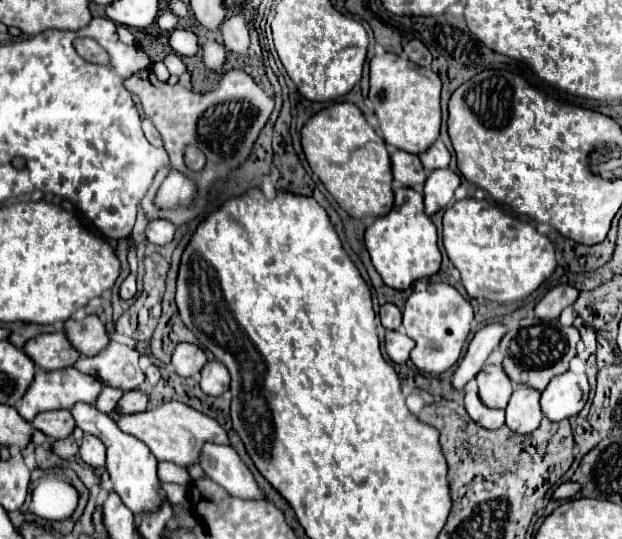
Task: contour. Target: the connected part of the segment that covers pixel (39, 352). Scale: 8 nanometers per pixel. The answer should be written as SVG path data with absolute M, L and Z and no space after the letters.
M48 333L38 335L24 345L26 355L44 371L56 371L74 365L78 361L76 349L70 347L64 333Z

